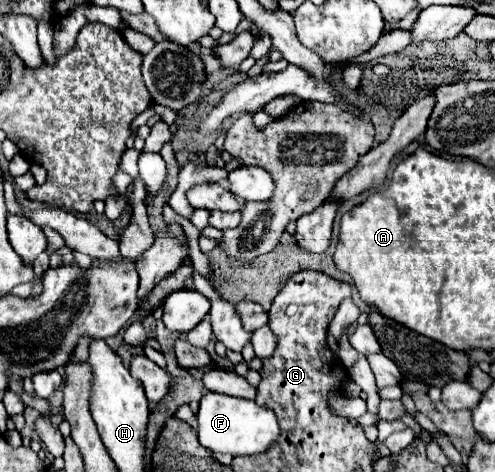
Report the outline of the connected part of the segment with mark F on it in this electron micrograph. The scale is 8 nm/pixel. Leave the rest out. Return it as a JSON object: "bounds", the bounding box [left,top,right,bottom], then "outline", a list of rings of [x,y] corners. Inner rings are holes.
{"bounds":[198,392,278,456],"outline":[[[206,392],[198,410],[198,440],[204,448],[220,454],[250,456],[264,452],[278,436],[278,420],[268,410],[252,400],[232,398],[226,394]]]}

